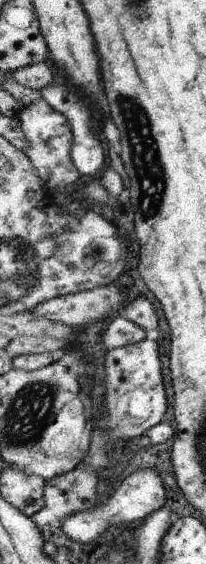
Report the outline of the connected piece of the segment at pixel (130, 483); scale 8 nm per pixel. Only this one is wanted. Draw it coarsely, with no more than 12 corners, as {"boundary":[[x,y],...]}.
{"boundary":[[139,469],[106,505],[75,513],[67,534],[90,543],[144,521],[169,500],[161,472]]}

